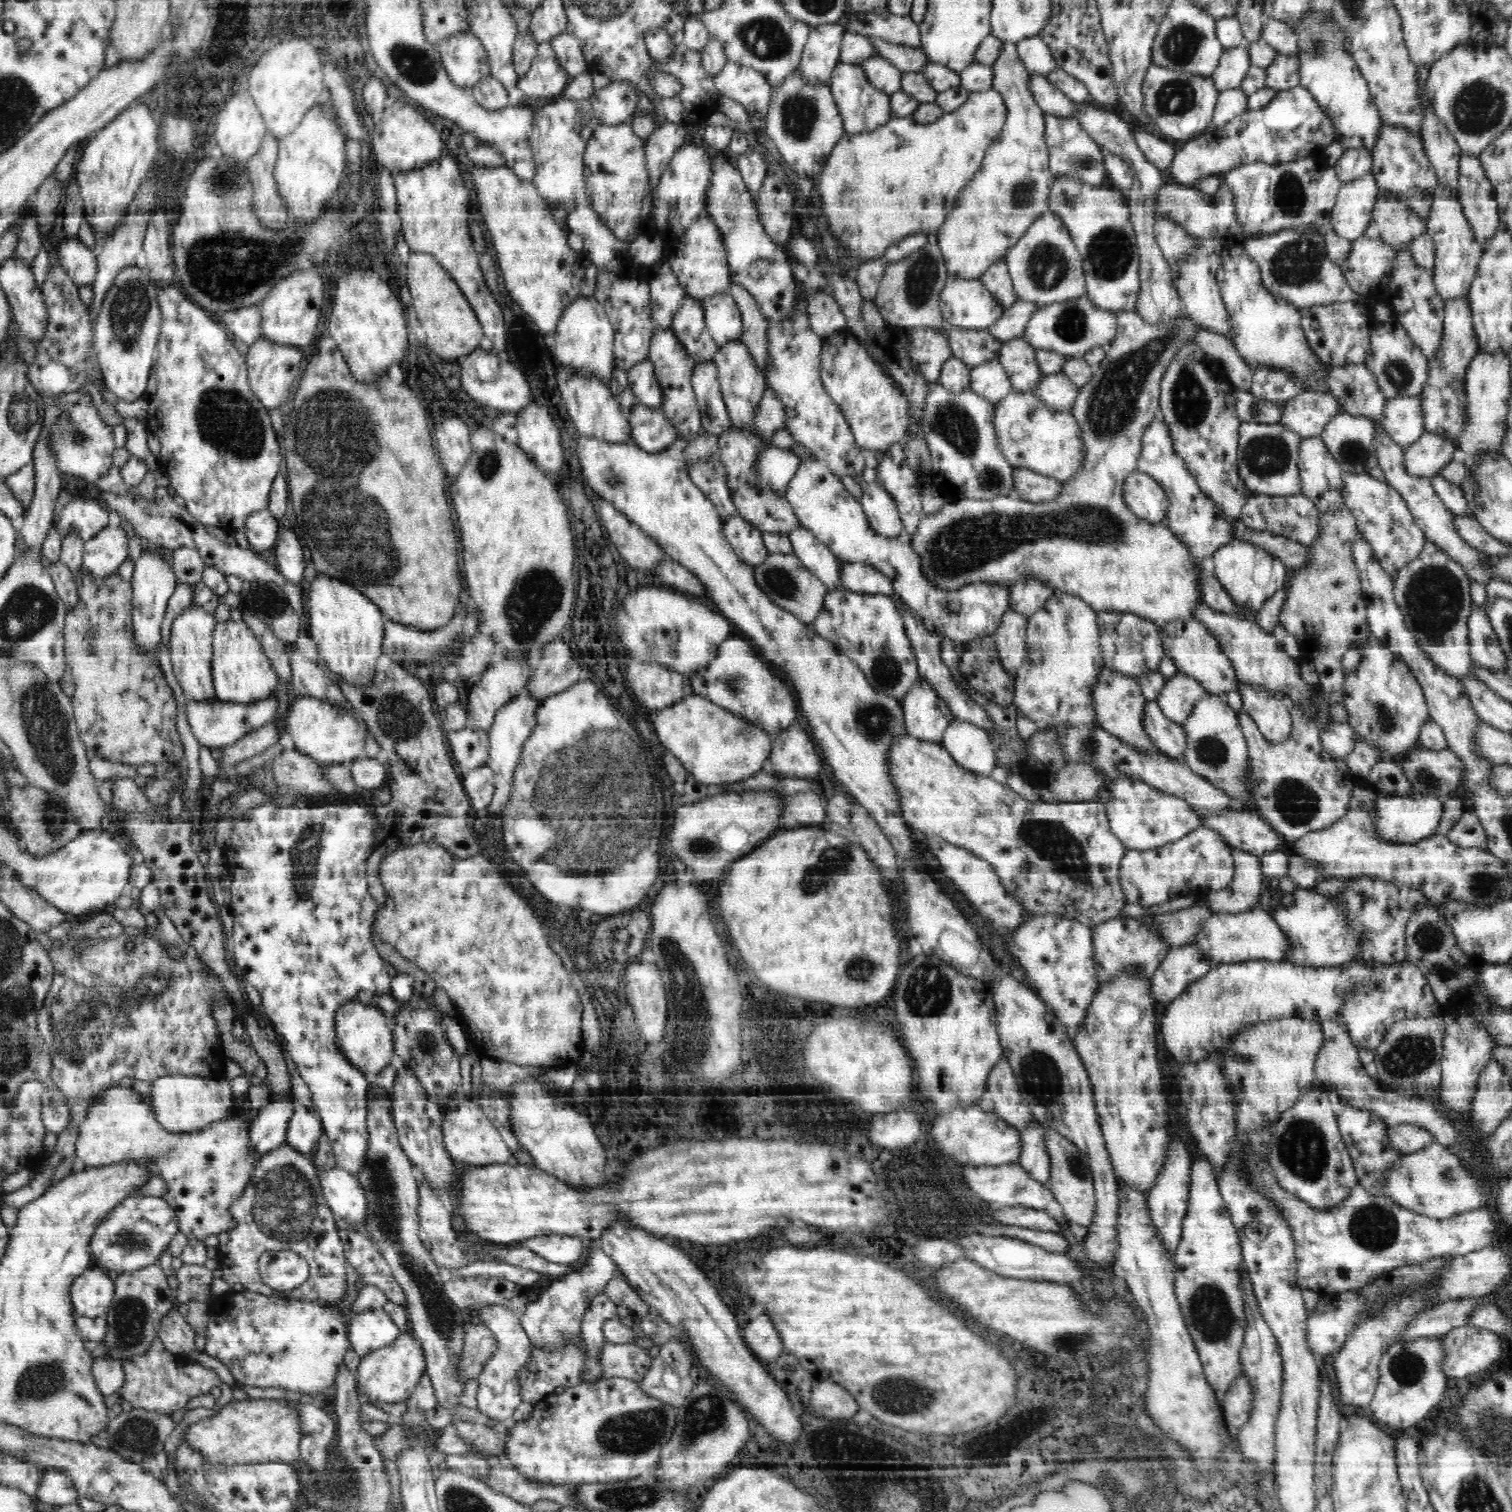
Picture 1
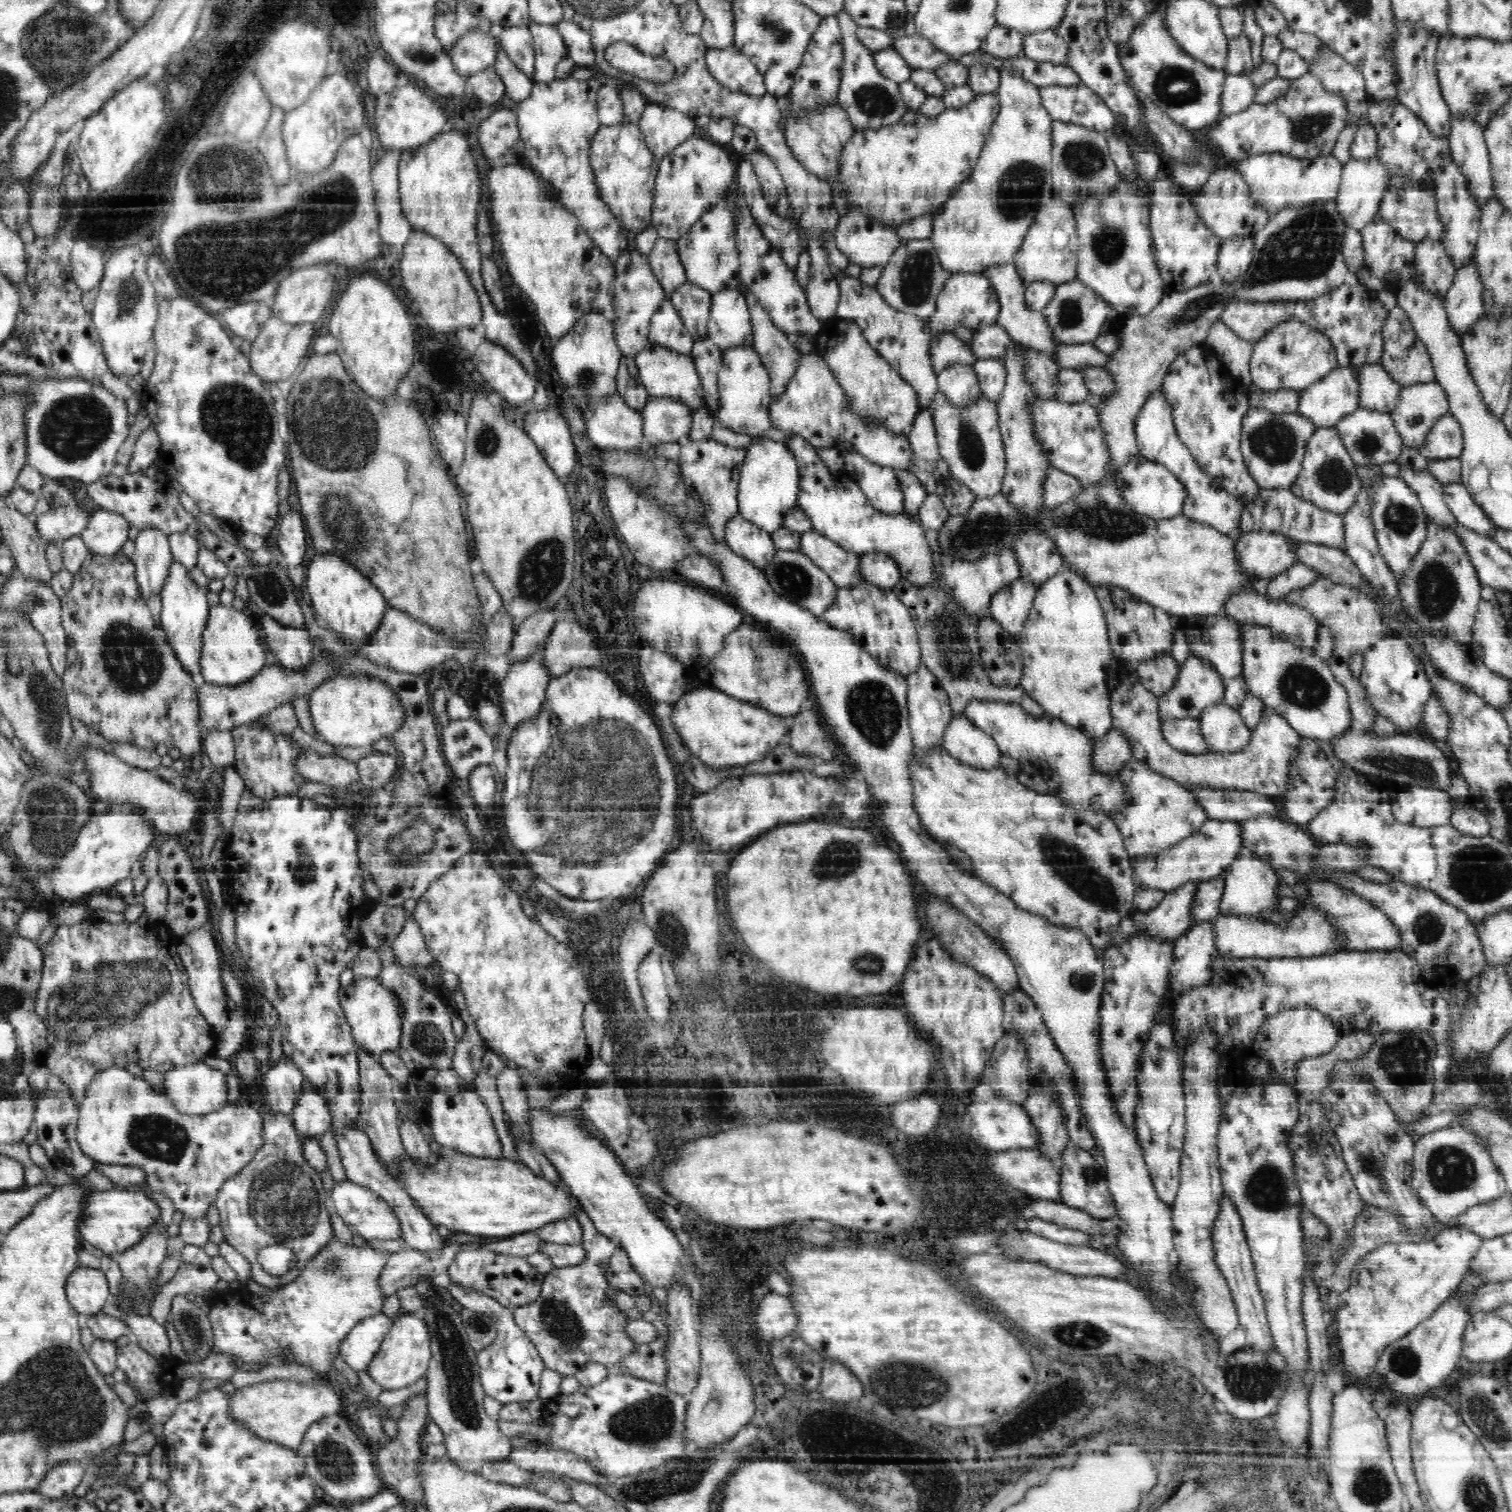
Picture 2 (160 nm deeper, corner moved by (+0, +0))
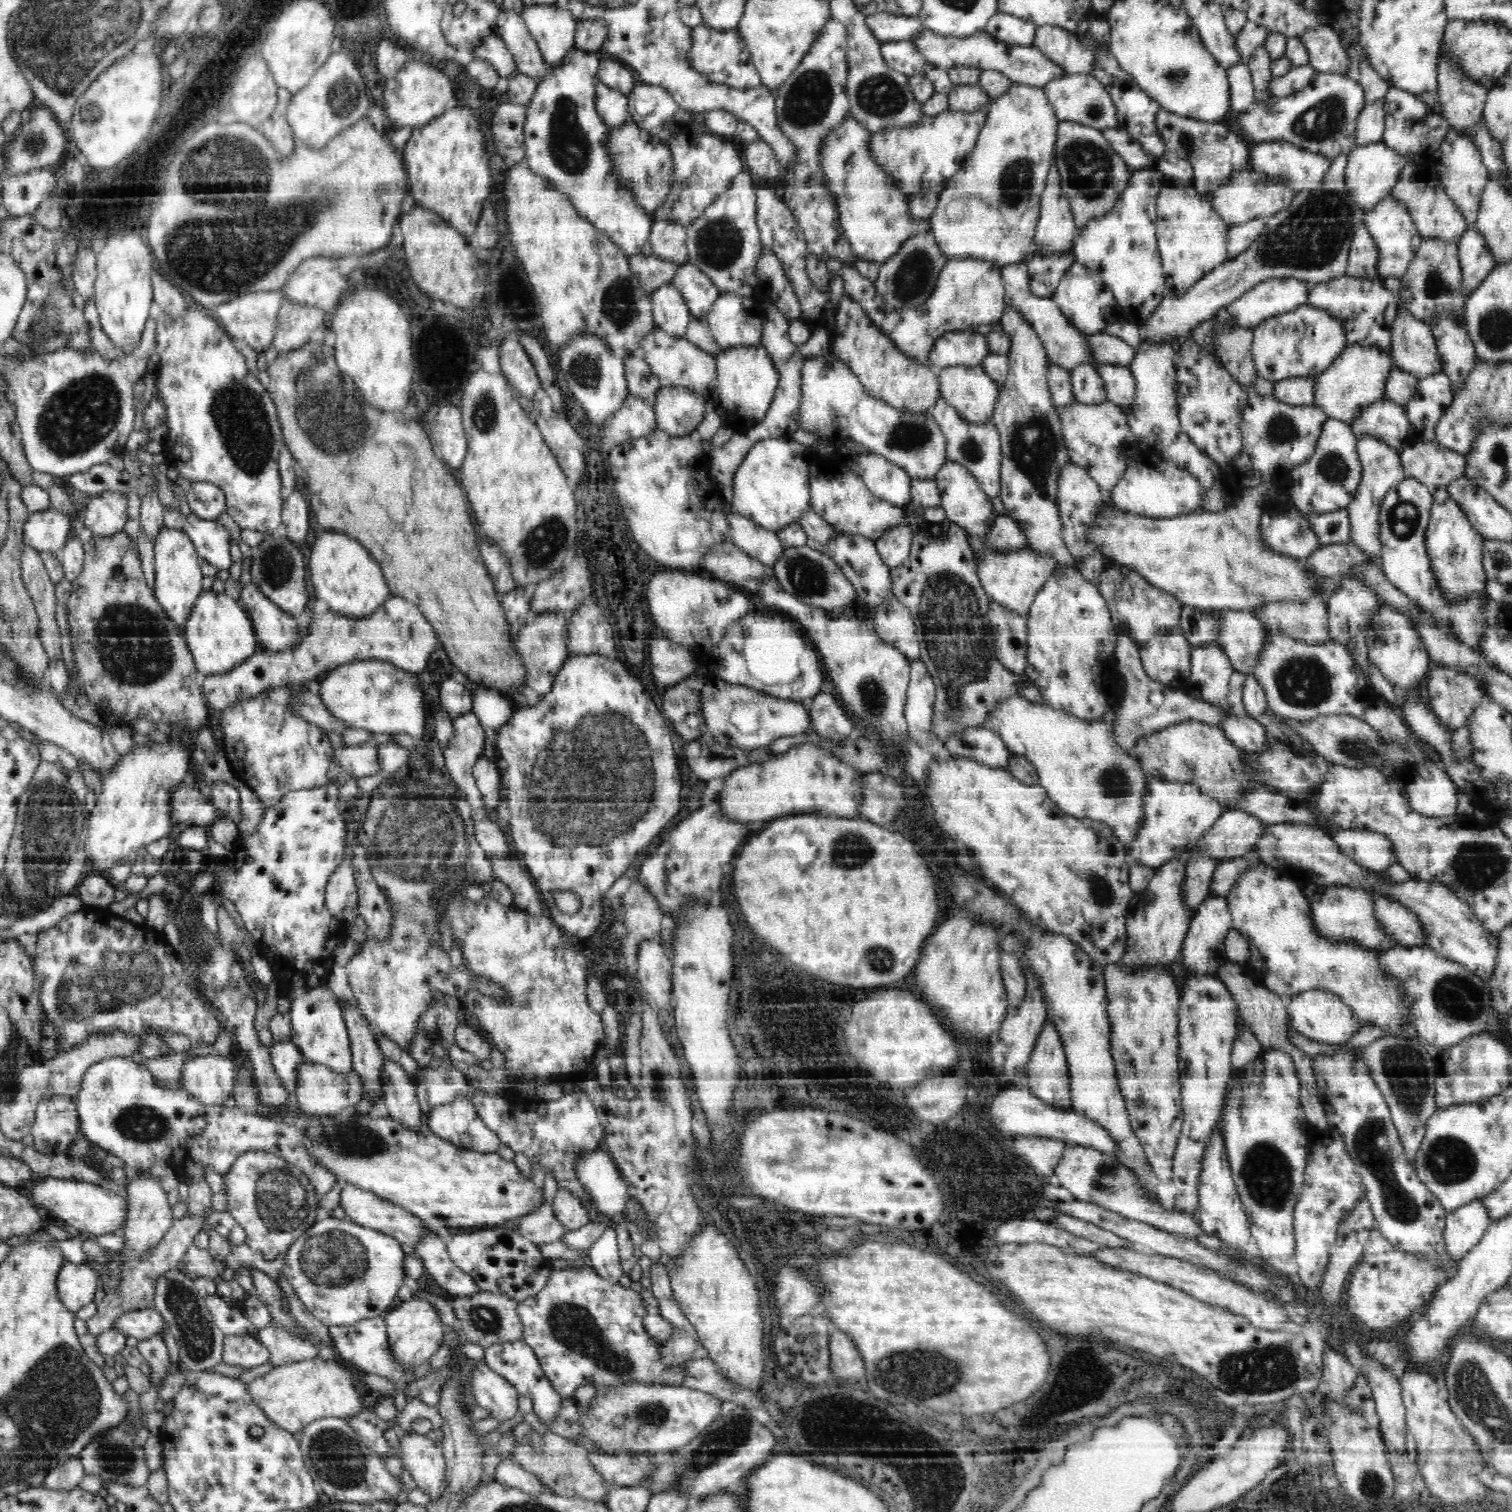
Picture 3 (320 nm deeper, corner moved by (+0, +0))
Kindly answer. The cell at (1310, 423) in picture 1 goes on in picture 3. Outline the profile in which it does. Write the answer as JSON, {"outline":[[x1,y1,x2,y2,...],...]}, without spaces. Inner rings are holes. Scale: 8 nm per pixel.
{"outline":[[1347,344,1344,352,1324,372,1316,376,1313,404,1322,410,1326,418,1334,417,1349,424,1370,404,1382,399,1386,378,1394,368,1390,347,1382,350,1378,346]]}

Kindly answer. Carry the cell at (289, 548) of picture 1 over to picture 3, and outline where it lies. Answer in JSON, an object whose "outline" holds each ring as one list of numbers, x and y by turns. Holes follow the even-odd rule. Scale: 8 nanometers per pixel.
{"outline":[[299,487,294,488,292,494,284,501,281,519,286,526,286,535,292,543,300,544,310,534,310,511,306,504,306,497]]}

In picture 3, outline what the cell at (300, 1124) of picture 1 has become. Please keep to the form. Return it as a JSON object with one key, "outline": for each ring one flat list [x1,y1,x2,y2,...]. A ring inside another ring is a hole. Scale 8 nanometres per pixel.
{"outline":[[306,1061,300,1066,298,1086,296,1088,298,1108,301,1112,316,1117,335,1115,347,1106,359,1104,364,1098,363,1083,356,1070,350,1074,334,1074,334,1071,320,1065,311,1065]]}

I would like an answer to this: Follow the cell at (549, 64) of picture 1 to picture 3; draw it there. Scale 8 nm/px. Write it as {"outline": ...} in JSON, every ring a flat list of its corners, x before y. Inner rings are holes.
{"outline":[[524,6,521,12,526,26,538,43,544,64,555,69,565,64,575,46,575,30,578,20,562,7]]}

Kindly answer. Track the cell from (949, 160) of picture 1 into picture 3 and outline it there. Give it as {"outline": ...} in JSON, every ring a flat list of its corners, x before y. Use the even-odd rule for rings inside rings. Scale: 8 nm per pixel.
{"outline":[[991,104,979,106,978,109,970,112,947,108,934,117,925,115,914,126,883,129,881,132,874,133,871,140,867,142,867,156,891,180,894,189,898,193,902,193,904,197,912,198,916,195,928,195,929,193,940,195,942,190,946,188,946,180,950,180,961,170,965,160,969,158,969,154,976,146,978,136,981,135,982,126,986,124,990,106]]}

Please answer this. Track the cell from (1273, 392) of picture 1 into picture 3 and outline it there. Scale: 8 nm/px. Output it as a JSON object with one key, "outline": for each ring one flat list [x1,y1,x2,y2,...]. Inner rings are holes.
{"outline":[[1310,303,1295,311,1266,319,1253,331,1252,360,1259,377,1281,382,1290,378,1316,377,1336,360,1347,346,1344,323,1326,309]]}

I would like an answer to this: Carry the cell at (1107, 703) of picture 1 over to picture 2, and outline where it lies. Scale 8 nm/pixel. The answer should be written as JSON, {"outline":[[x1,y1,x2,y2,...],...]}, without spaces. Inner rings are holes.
{"outline":[[1114,659,1111,664,1108,676,1108,689,1110,689,1110,712,1111,727,1118,730,1126,742,1130,743,1131,754,1133,758,1146,763,1154,772,1160,773,1165,777,1171,778,1181,784,1190,787,1202,787,1212,789,1232,789,1235,791,1252,791,1254,794,1266,795,1267,797,1277,798,1286,792,1286,784,1288,784,1288,776,1290,770,1294,768,1294,759,1300,748,1301,736,1292,727,1291,724,1278,713,1276,709,1270,708,1269,705,1262,707,1261,720,1256,728,1253,728,1253,736,1250,742,1237,753,1218,755,1204,754,1191,755,1183,753,1174,747,1171,747,1166,739,1162,736,1162,722,1160,721,1158,697,1150,692,1142,682,1138,675,1139,664,1136,662,1125,662,1122,659]]}

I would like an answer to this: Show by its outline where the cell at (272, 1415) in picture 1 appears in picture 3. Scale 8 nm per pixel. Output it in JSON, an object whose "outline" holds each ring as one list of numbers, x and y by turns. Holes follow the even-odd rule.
{"outline":[[319,1356,274,1367,269,1373,248,1383,246,1392,251,1402,266,1414,274,1426,294,1435,315,1420,324,1417,346,1419,363,1409,363,1394,354,1387,352,1372,341,1361,324,1360]]}

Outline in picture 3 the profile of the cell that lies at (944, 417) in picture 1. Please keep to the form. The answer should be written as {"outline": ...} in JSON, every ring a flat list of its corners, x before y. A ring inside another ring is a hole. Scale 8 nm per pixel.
{"outline":[[942,397,934,402,934,406,931,407,929,413,934,417,934,422,942,428,943,438,946,438,946,460,954,461,966,467,968,473,974,475,975,482,991,499,999,496,1002,449,1001,438,995,424,992,421,970,424]]}

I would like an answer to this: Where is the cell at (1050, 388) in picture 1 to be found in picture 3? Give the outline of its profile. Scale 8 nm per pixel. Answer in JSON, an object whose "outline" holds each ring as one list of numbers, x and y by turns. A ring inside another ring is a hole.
{"outline":[[1078,364,1070,370,1071,394,1082,404,1102,404,1106,402,1104,381,1090,364]]}

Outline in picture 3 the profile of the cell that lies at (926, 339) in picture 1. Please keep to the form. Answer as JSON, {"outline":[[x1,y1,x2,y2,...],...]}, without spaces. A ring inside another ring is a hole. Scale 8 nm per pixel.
{"outline":[[970,331,947,332,936,340,929,354,930,365,944,368,964,365,980,365,989,353,987,338,983,334]]}

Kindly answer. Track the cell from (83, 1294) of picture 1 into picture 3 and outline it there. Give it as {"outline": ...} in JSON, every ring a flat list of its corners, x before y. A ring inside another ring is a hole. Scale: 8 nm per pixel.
{"outline":[[66,1261,57,1274,58,1297,71,1311,77,1311,100,1298,100,1277,96,1269,85,1263]]}

